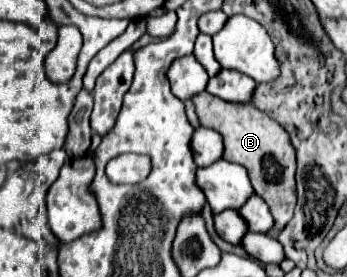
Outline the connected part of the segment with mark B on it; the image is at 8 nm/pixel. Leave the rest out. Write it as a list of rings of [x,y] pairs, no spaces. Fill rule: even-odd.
[[[208,91],[200,93],[200,97],[192,99],[196,105],[196,113],[202,127],[214,129],[224,139],[224,159],[232,163],[240,163],[248,169],[252,187],[256,195],[260,195],[276,221],[276,229],[272,229],[272,237],[276,237],[286,223],[294,215],[296,207],[296,149],[290,143],[290,135],[280,127],[280,123],[272,121],[266,113],[256,109],[254,105],[230,105],[228,101],[220,101],[212,97]]]

